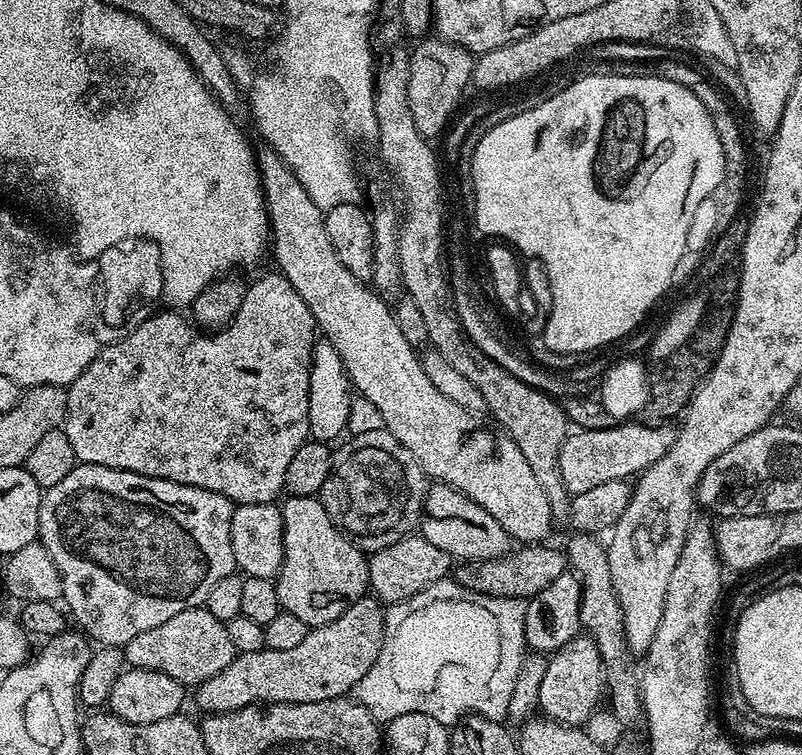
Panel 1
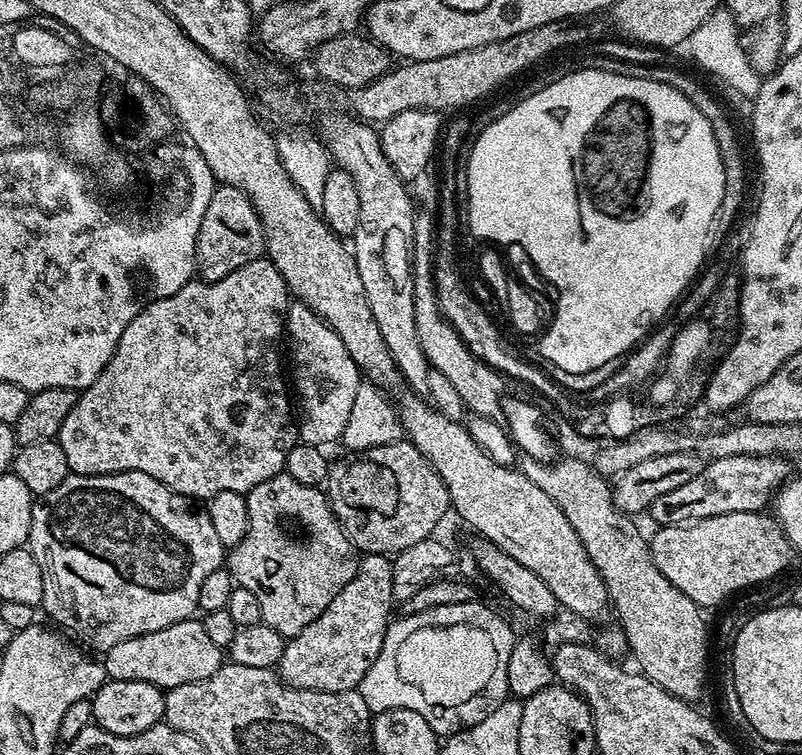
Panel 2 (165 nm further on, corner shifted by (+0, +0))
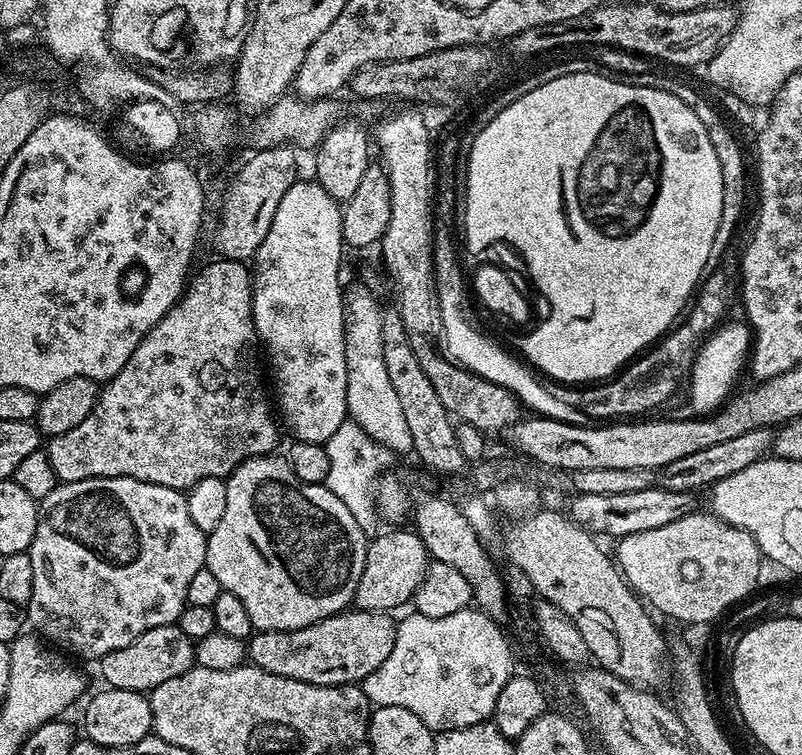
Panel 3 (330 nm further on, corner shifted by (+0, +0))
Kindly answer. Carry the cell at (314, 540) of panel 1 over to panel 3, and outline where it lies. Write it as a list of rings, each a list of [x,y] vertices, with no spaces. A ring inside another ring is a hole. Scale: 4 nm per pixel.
[[[280,454],[252,456],[226,477],[226,511],[207,537],[204,563],[210,574],[218,578],[223,591],[241,600],[253,629],[262,632],[302,630],[345,611],[355,601],[369,542],[339,498],[323,484],[302,482]]]

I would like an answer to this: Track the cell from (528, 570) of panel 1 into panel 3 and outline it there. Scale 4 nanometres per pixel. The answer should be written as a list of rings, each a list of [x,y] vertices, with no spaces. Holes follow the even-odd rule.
[[[361,608],[345,610],[330,618],[322,618],[322,622],[314,622],[302,630],[293,632],[257,631],[247,641],[246,656],[253,668],[261,668],[270,674],[282,674],[286,678],[298,678],[302,682],[310,682],[318,686],[342,686],[343,684],[359,685],[386,658],[390,658],[390,650],[394,650],[397,621],[391,620],[388,612],[367,612]]]

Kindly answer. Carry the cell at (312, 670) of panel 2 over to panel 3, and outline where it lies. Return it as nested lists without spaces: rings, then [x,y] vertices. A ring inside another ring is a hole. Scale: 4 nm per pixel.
[[[400,530],[381,531],[373,535],[366,550],[366,566],[362,566],[362,578],[358,578],[356,587],[356,608],[367,612],[388,612],[400,608],[411,601],[416,588],[422,582],[430,563],[430,557],[422,538],[415,531],[396,532]]]

